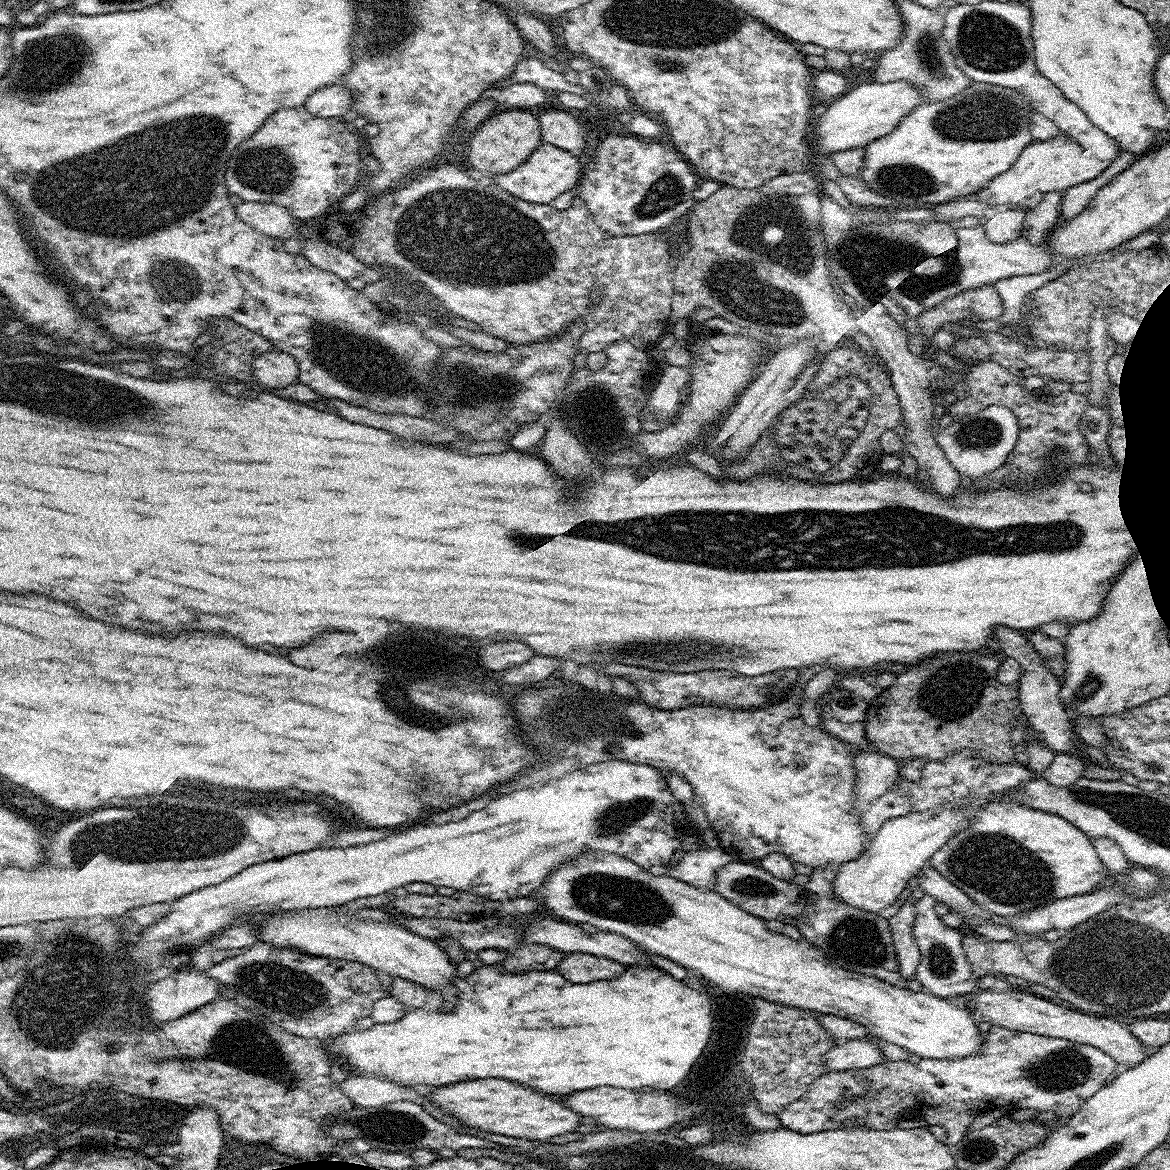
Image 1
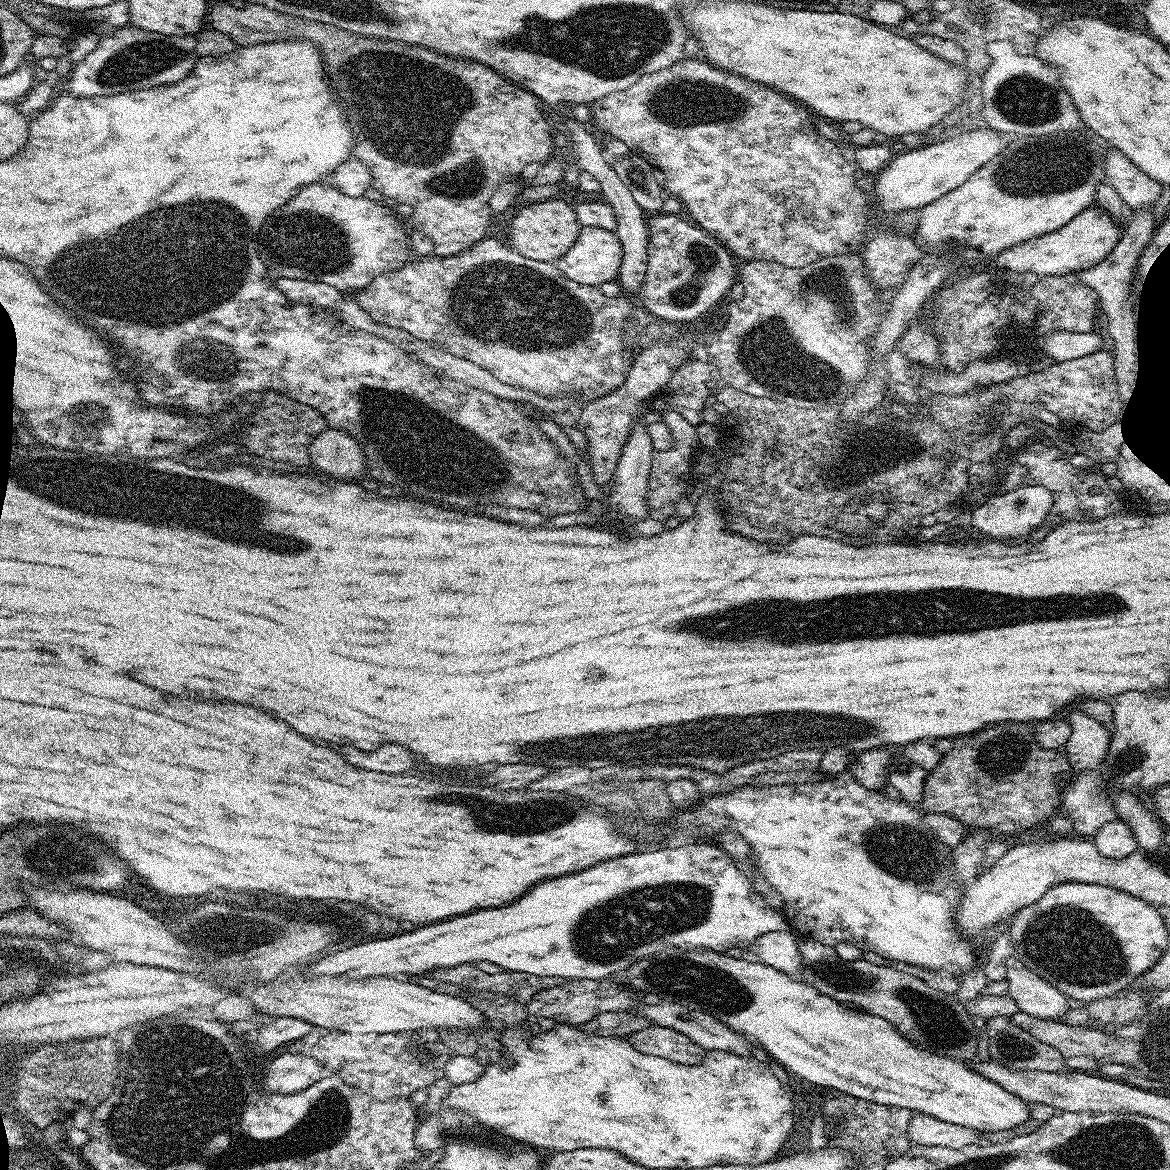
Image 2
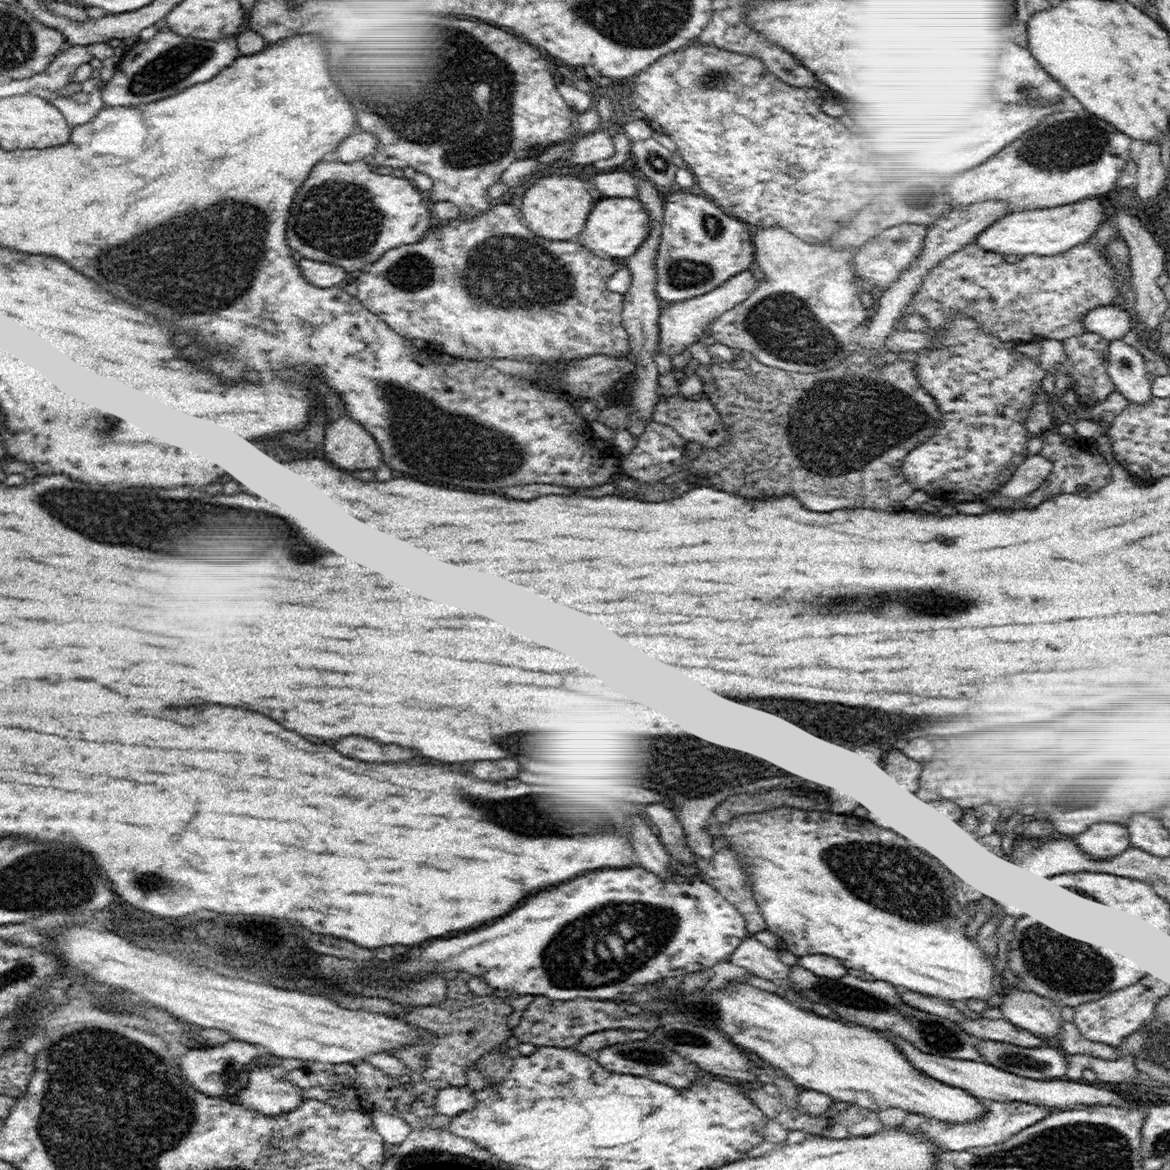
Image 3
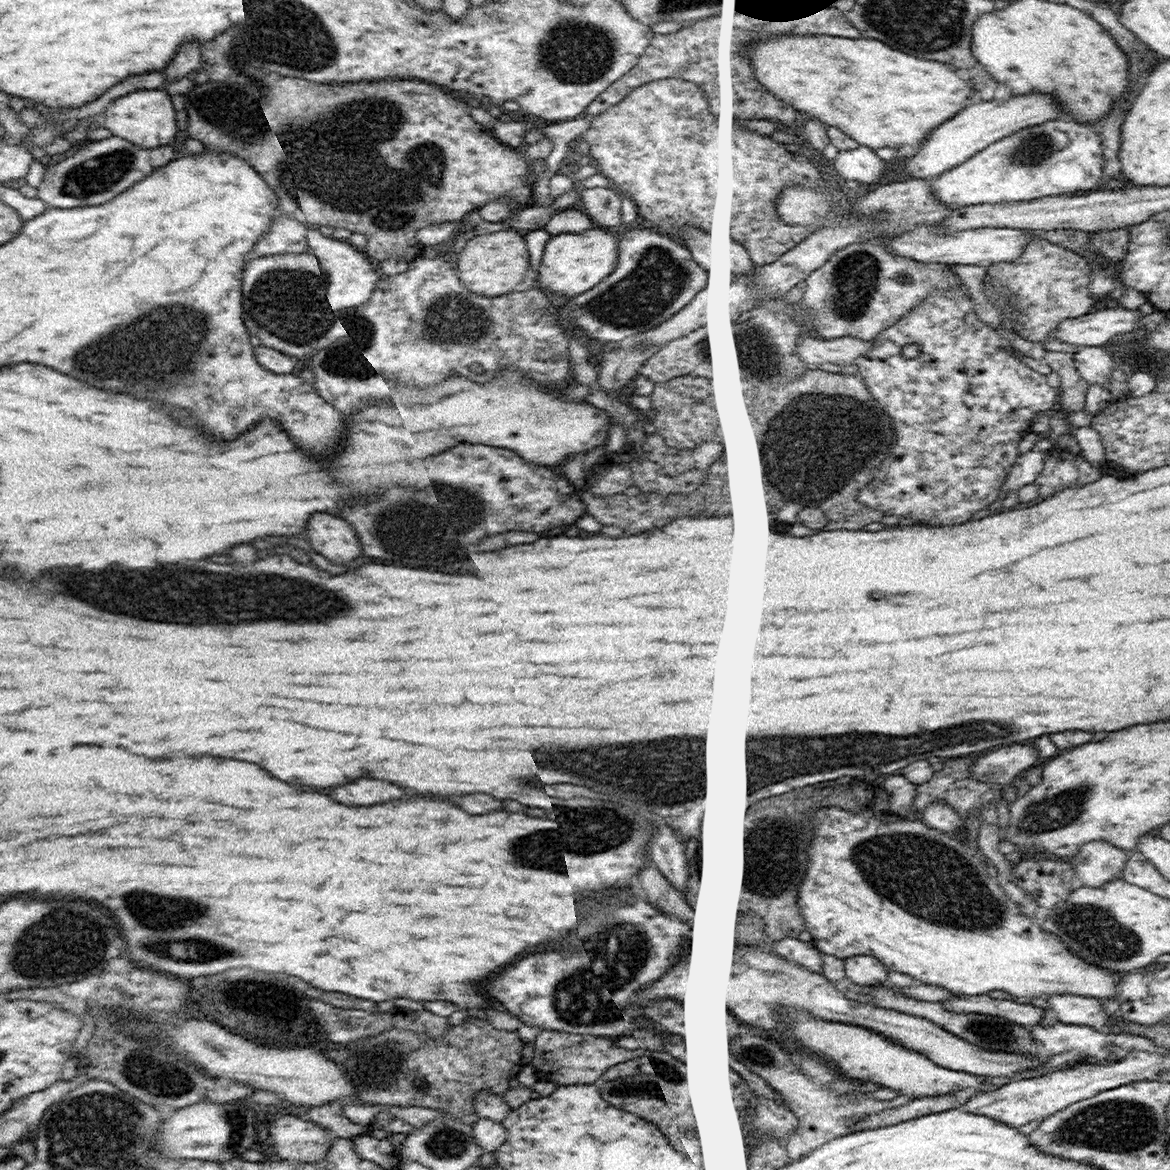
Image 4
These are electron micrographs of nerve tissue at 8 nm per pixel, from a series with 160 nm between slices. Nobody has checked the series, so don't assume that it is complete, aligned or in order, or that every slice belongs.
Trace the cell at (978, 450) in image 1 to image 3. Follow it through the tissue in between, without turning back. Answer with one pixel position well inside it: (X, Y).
(1036, 469)

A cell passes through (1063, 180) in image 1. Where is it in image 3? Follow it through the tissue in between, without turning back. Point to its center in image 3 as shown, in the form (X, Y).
(1042, 232)

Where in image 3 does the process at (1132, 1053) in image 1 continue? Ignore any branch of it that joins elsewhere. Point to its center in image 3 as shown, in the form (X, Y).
(987, 1083)

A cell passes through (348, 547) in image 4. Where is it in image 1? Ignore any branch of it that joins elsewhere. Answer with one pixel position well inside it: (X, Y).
(276, 370)

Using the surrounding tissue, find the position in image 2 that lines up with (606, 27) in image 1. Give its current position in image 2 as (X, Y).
(632, 114)

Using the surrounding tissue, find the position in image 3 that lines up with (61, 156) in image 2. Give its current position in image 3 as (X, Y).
(98, 159)

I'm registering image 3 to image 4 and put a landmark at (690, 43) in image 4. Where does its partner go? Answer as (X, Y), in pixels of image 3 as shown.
(753, 17)

